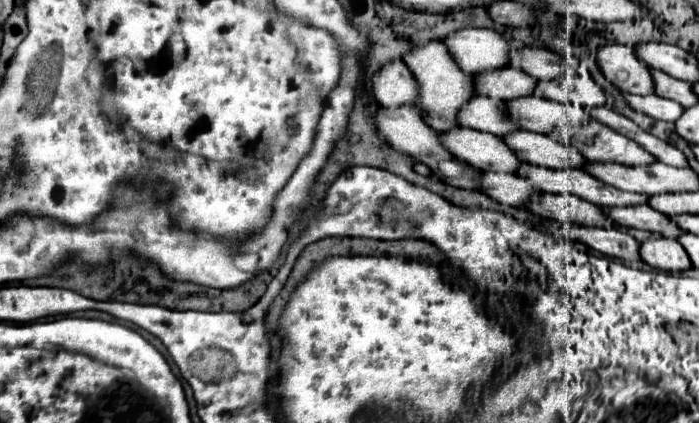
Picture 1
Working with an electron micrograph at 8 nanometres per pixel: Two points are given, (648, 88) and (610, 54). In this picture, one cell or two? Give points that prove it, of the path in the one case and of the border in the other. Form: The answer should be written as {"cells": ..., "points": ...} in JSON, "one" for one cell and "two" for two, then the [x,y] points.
{"cells":"one","points":[[635,74]]}

